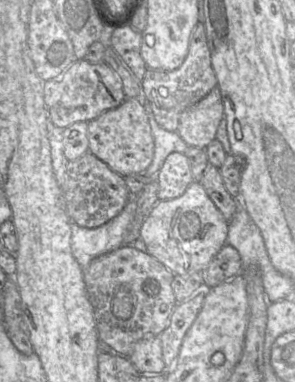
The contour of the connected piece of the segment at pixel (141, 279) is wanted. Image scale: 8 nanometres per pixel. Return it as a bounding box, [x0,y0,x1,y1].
[83,246,178,357]

